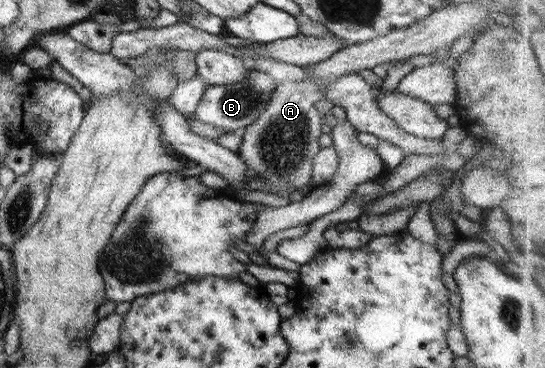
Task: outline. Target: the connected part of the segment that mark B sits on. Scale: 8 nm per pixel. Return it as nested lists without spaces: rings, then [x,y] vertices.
[[[252,68],[246,74],[246,79],[240,83],[207,85],[191,117],[225,129],[226,133],[233,133],[237,128],[246,128],[253,124],[261,116],[278,85],[278,82],[270,74]]]

